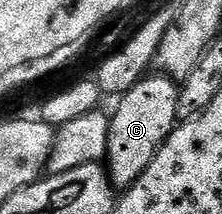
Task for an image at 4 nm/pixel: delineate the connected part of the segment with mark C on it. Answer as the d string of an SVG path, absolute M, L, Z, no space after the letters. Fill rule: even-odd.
M149 74L138 81L129 92L119 97L116 113L111 113L110 138L108 139L108 155L106 171L113 189L127 190L154 162L154 154L166 142L166 138L178 123L177 81L163 74Z

